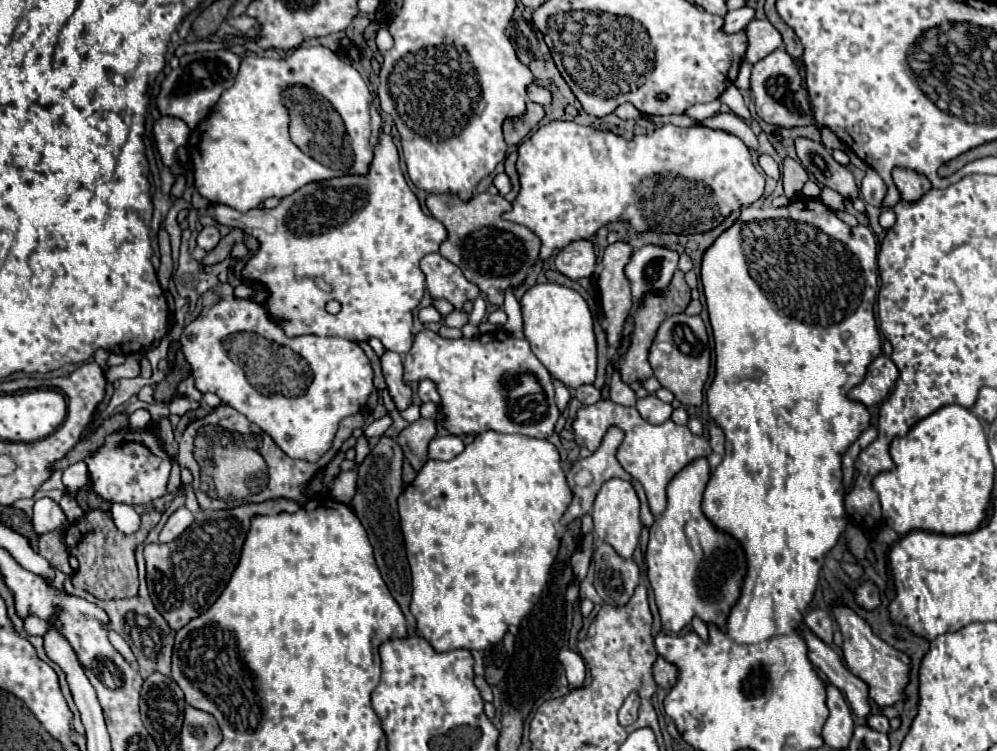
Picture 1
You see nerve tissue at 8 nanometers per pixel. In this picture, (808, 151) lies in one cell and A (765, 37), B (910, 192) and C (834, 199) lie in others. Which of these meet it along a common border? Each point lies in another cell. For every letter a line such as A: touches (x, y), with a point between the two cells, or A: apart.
A: apart
B: apart
C: touches (835, 191)

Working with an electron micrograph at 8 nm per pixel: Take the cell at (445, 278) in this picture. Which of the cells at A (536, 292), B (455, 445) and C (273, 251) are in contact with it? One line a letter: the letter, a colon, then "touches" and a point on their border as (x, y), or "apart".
A: apart
B: apart
C: touches (422, 270)

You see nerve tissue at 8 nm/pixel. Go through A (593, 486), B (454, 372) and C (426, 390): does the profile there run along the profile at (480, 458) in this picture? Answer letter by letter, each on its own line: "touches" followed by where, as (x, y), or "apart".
A: touches (571, 497)
B: touches (512, 433)
C: apart

